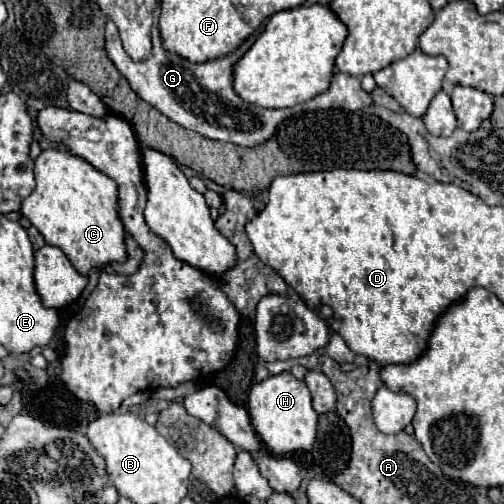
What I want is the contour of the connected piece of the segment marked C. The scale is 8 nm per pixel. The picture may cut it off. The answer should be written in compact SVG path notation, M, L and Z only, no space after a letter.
M54 148L44 150L36 158L34 176L36 188L22 202L20 212L40 230L46 244L60 248L80 274L88 274L94 266L100 268L108 262L122 262L126 258L126 232L116 212L118 188L114 180L98 172L84 158Z

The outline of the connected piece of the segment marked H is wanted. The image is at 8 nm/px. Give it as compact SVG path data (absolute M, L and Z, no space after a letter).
M290 372L268 376L266 380L254 384L248 396L248 414L258 438L272 454L310 450L314 444L318 414L312 408L310 390Z

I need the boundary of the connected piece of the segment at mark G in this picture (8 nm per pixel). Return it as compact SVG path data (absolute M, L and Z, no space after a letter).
M108 20L106 22L106 52L108 52L108 58L114 62L114 66L118 68L118 72L128 80L130 88L144 102L148 102L150 106L158 108L164 116L168 116L172 122L176 122L176 124L180 124L180 126L184 126L184 128L188 128L200 136L206 136L210 140L232 142L238 146L256 146L256 144L266 142L274 134L278 122L282 122L286 116L290 116L288 114L290 108L266 110L266 108L244 102L232 90L230 68L234 66L234 60L238 60L238 56L242 56L244 52L250 49L256 38L263 32L265 25L266 22L251 34L238 50L230 52L228 56L208 60L202 64L194 64L190 60L184 60L184 58L168 52L162 46L157 20L151 31L152 54L150 54L150 58L146 58L142 62L134 62L124 52L116 26Z

